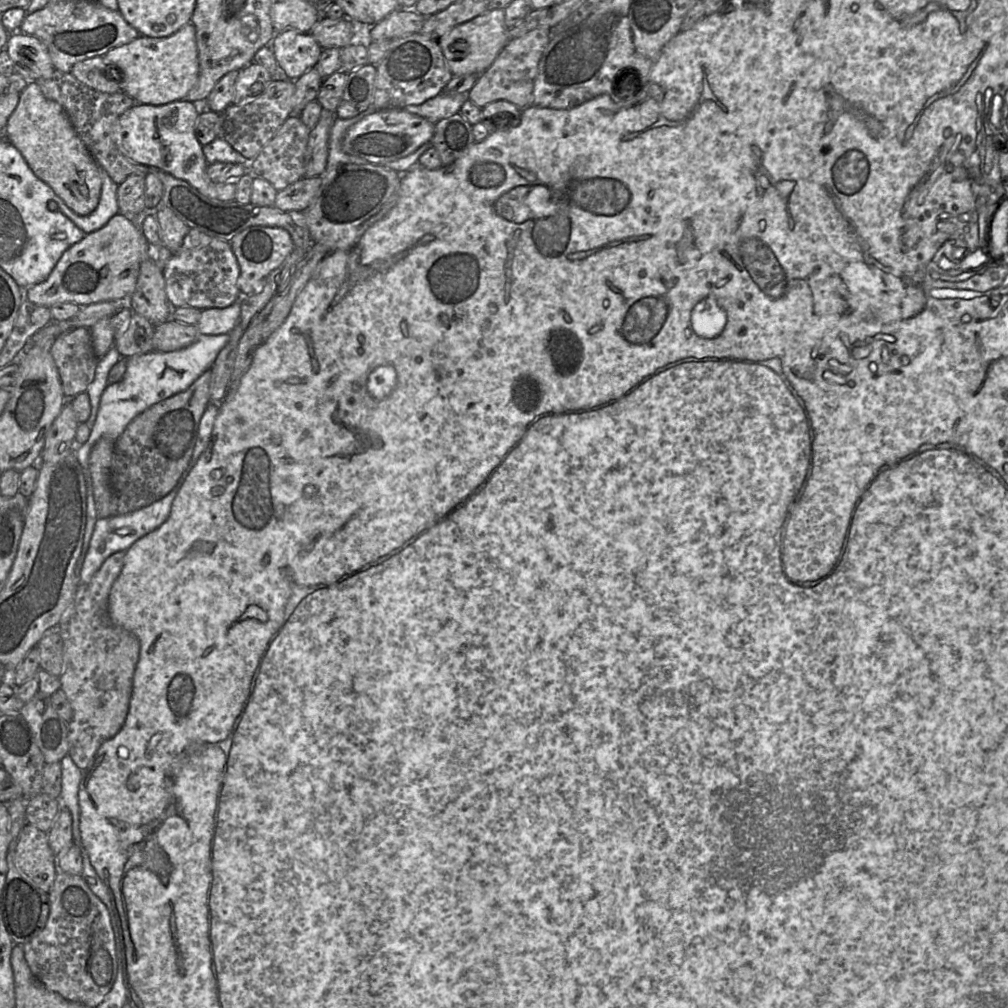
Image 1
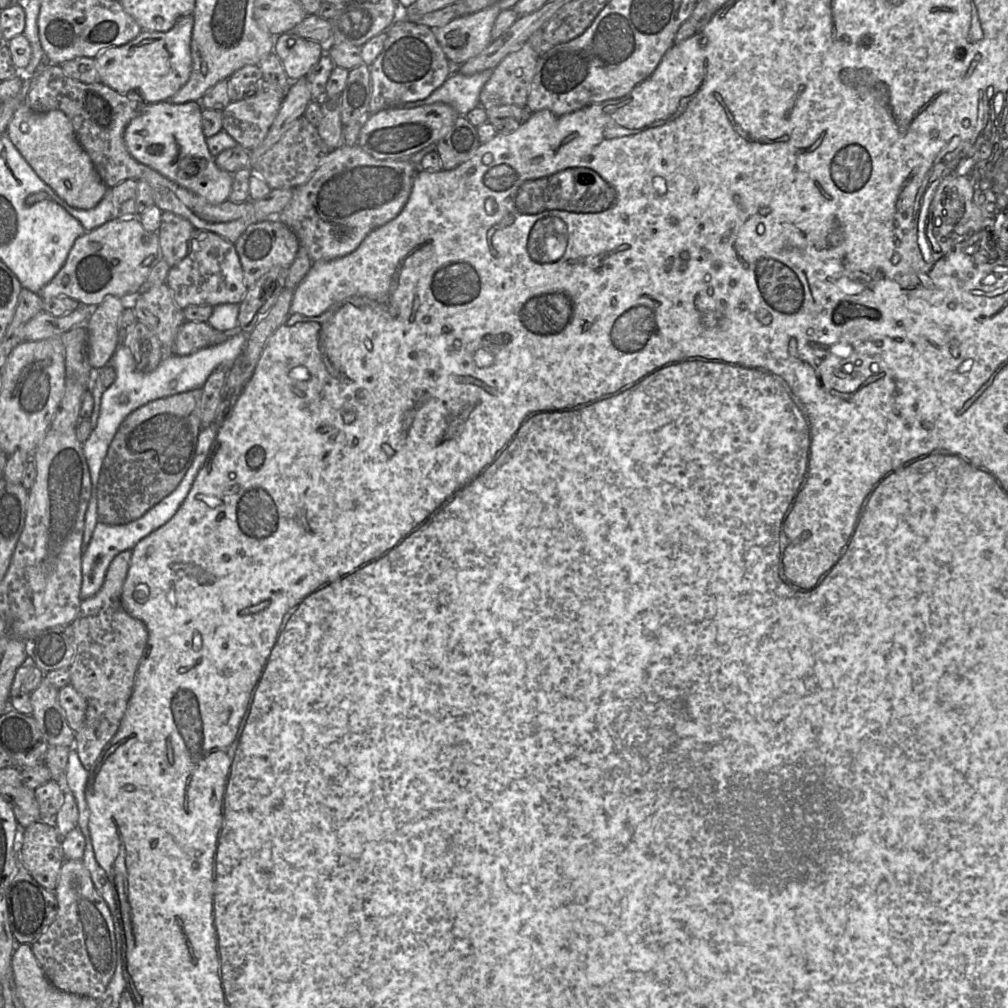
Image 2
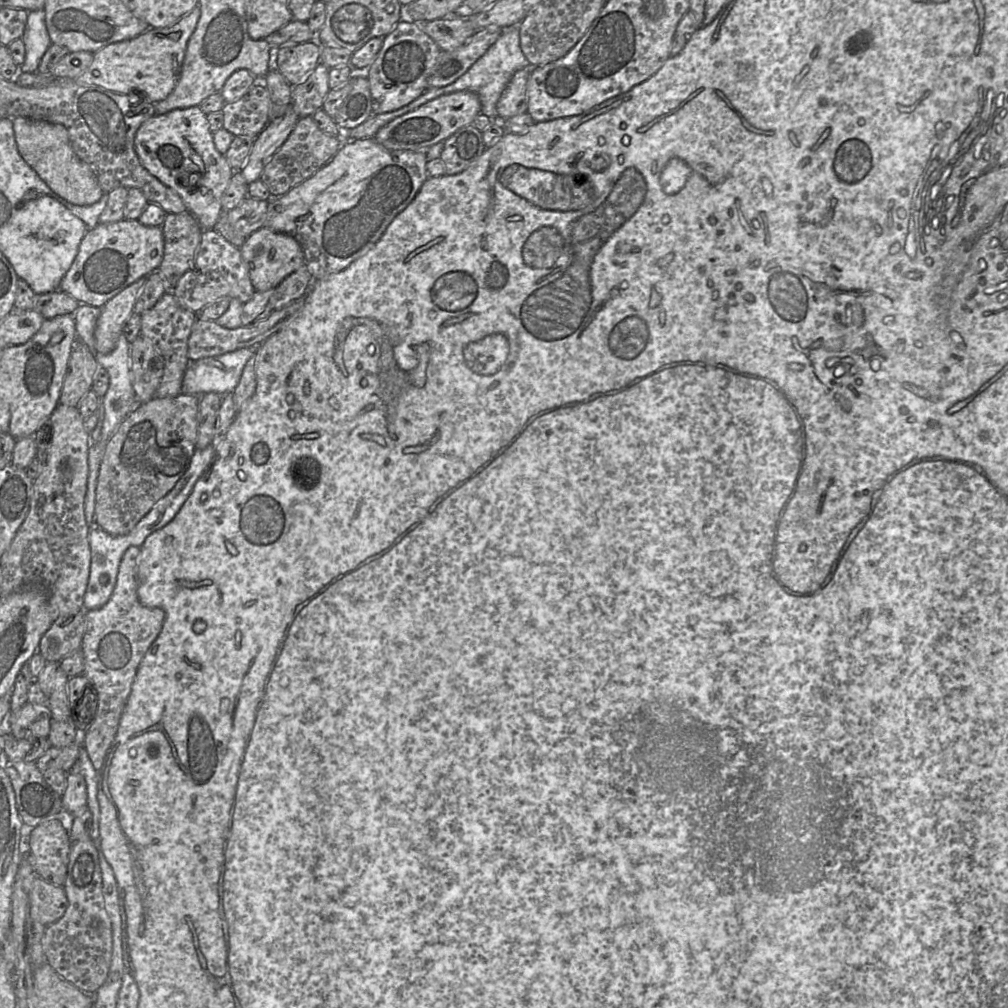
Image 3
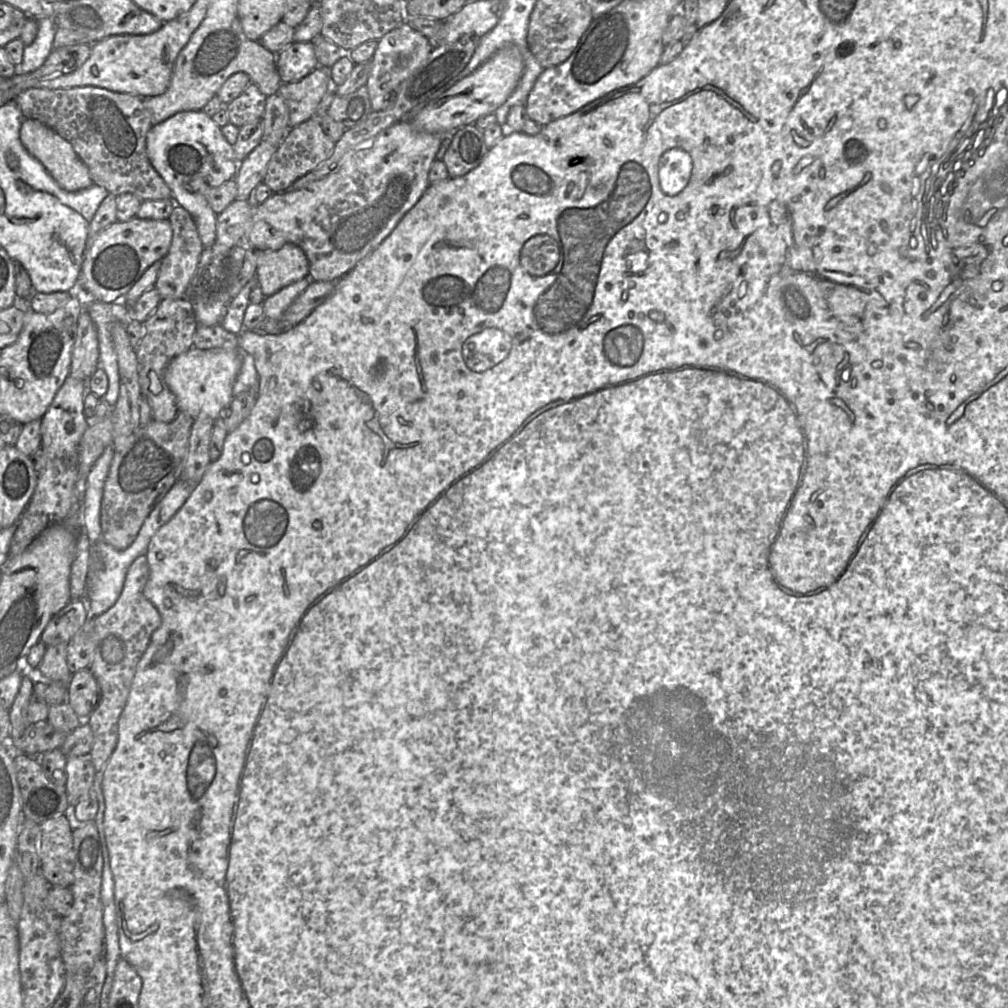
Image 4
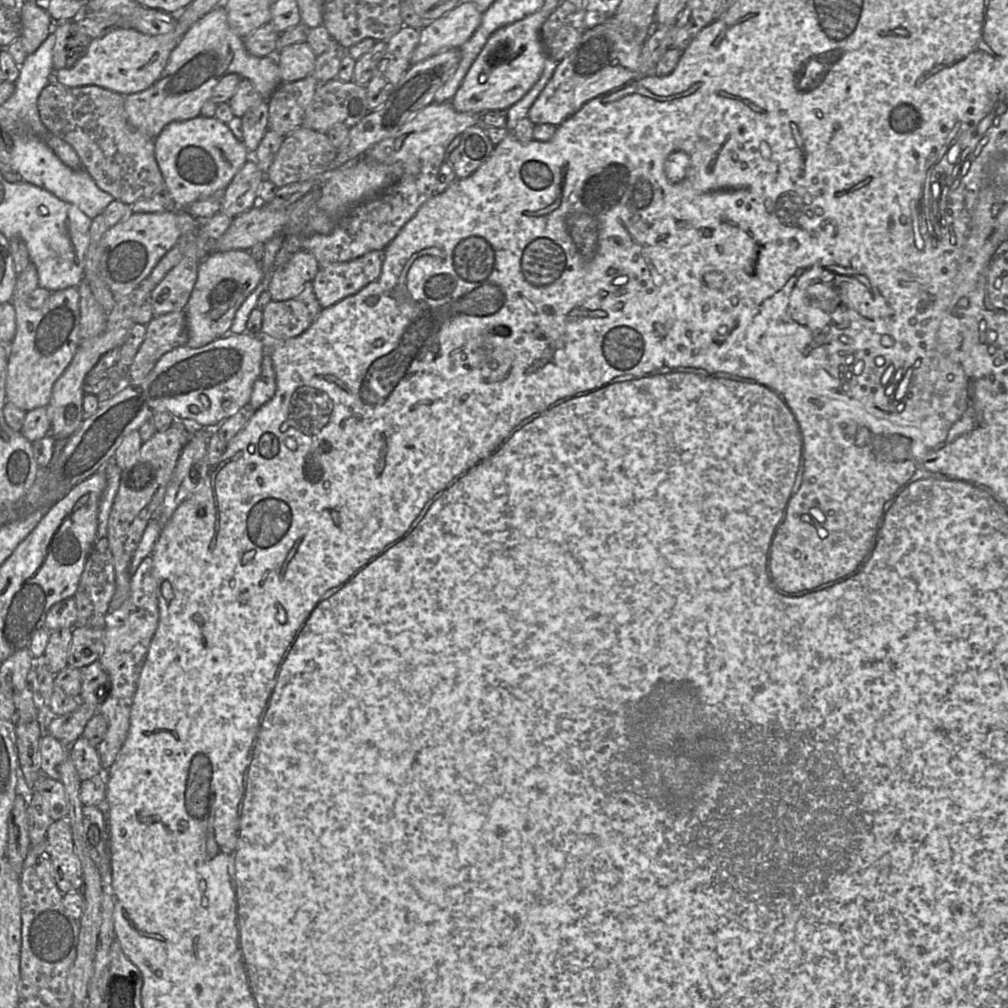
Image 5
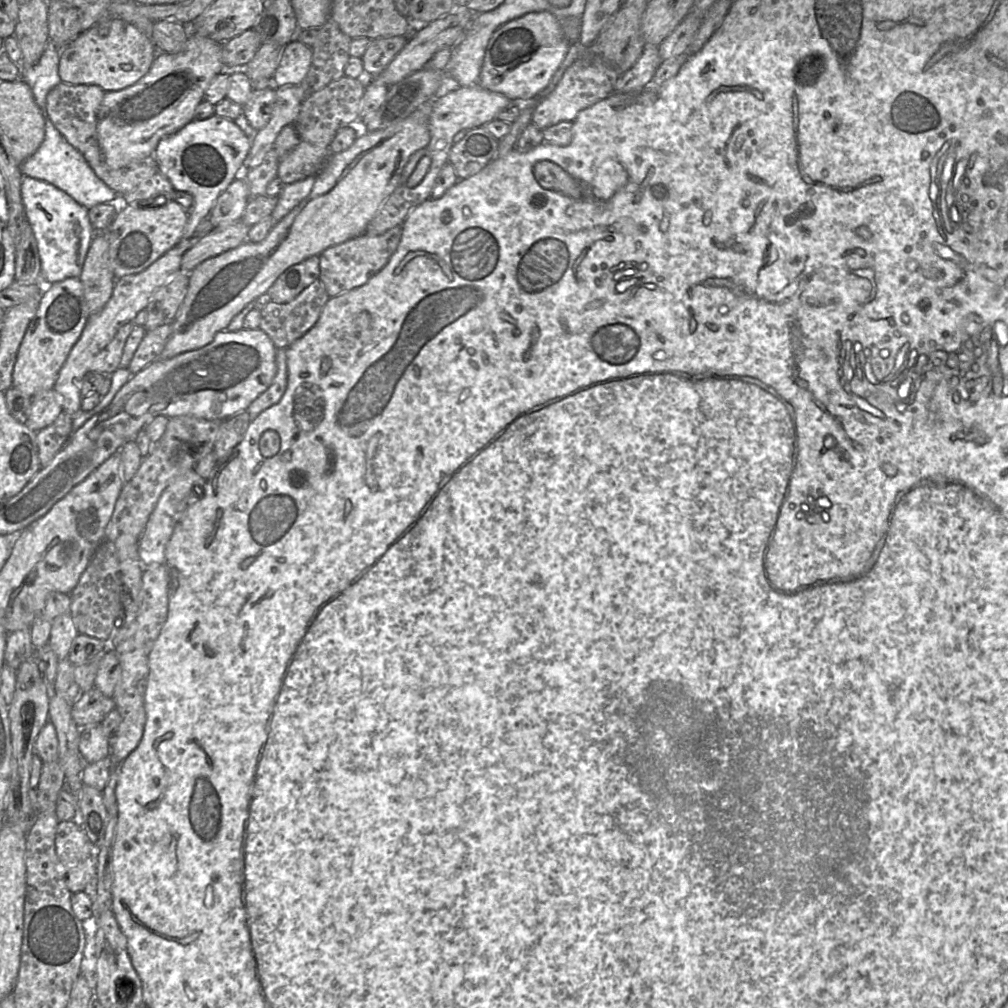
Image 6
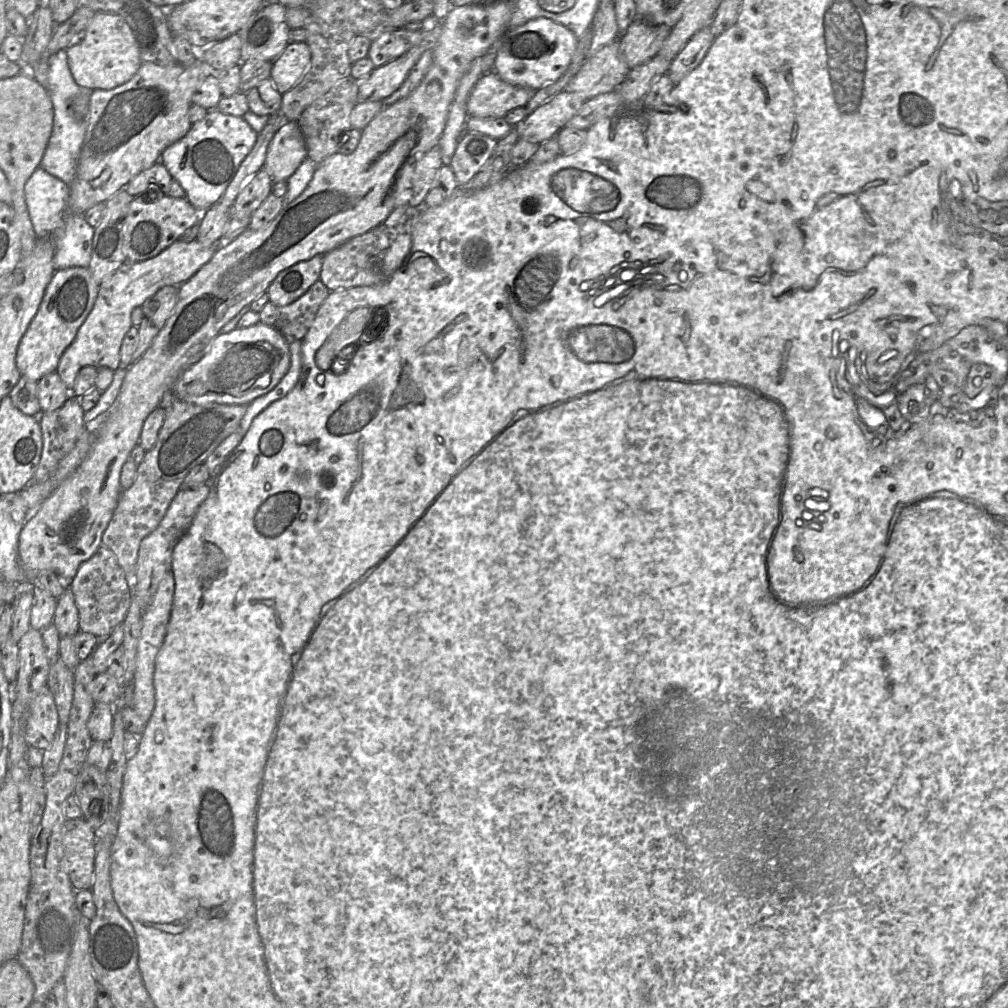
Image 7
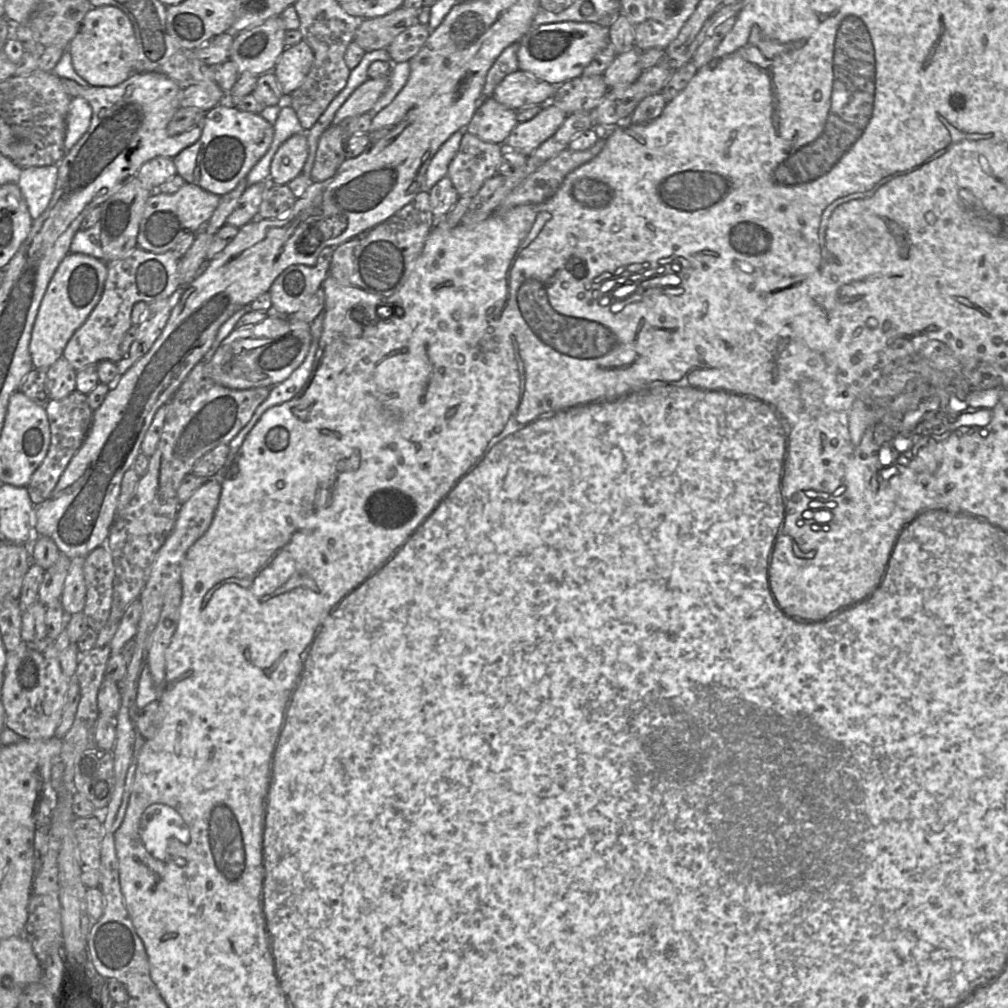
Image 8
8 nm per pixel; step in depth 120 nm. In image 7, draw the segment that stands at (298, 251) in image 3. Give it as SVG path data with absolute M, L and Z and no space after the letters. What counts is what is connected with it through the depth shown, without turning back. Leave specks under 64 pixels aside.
M314 256L280 272L268 287L269 302L286 306L304 295L320 279L322 262L323 256Z

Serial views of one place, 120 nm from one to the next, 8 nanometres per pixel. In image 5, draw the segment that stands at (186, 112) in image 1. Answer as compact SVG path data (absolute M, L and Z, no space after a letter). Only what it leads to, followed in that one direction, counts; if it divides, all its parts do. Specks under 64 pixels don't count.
M196 116L167 124L154 139L155 158L178 208L187 208L200 196L223 193L234 176L252 156L227 124L216 117Z

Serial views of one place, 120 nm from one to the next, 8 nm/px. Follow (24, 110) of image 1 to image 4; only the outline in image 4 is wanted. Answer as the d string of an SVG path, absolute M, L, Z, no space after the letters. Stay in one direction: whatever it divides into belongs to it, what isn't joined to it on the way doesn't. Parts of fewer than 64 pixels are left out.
M25 119L20 128L20 139L25 149L39 160L58 185L66 191L76 192L94 182L88 167L81 161L72 145L55 130L33 119Z

